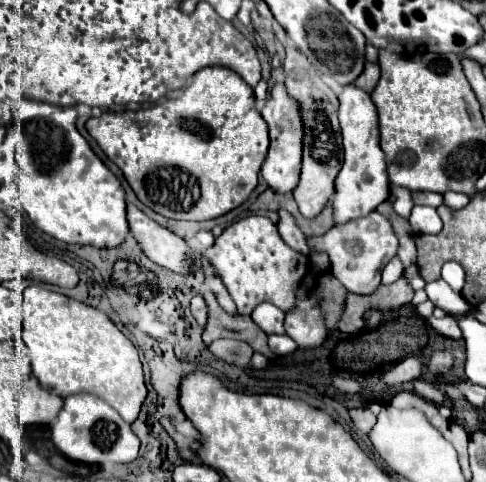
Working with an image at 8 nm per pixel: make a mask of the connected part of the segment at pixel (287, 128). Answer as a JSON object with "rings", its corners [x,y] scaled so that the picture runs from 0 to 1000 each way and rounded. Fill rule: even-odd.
{"rings":[[[572,170],[560,178],[560,199],[535,228],[539,245],[551,253],[556,266],[556,311],[547,336],[539,344],[539,365],[556,382],[560,394],[588,402],[601,398],[617,369],[617,336],[621,336],[621,261],[617,261],[617,228],[609,228],[609,212],[593,203],[584,174]]]}

